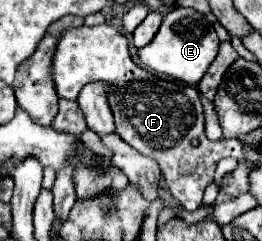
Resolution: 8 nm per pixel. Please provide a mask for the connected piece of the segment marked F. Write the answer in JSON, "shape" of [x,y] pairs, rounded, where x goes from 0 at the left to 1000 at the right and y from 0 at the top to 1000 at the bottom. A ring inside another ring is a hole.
{"shape":[[[416,100],[248,124],[210,191],[195,307],[225,407],[256,415],[294,415],[294,390],[332,340],[408,332],[424,349],[416,432],[431,448],[447,556],[462,556],[523,631],[599,664],[653,813],[706,871],[767,855],[782,772],[813,755],[821,689],[844,656],[889,647],[935,664],[935,606],[920,581],[851,573],[813,589],[782,564],[752,365],[607,324],[584,299],[515,274],[485,207],[485,158]]]}

